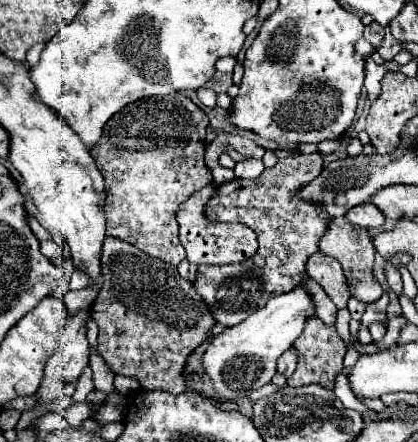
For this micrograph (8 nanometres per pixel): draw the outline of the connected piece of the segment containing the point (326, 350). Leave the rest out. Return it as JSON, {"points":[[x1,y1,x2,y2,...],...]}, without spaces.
{"points":[[312,315,306,319,306,327,304,327,302,335,294,341,292,347,298,353,298,367,296,367,294,375,288,379,288,385,290,387,304,387,304,385,316,383,316,385,322,385,324,389,332,391,336,377,342,371,342,361,346,355,346,343,338,335,336,327,330,327,322,319,318,319,316,315]]}

